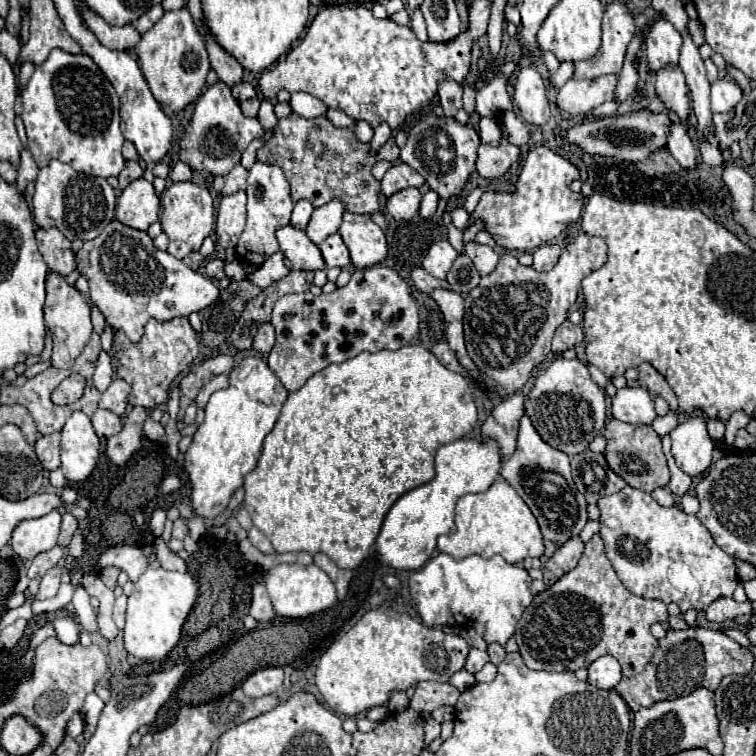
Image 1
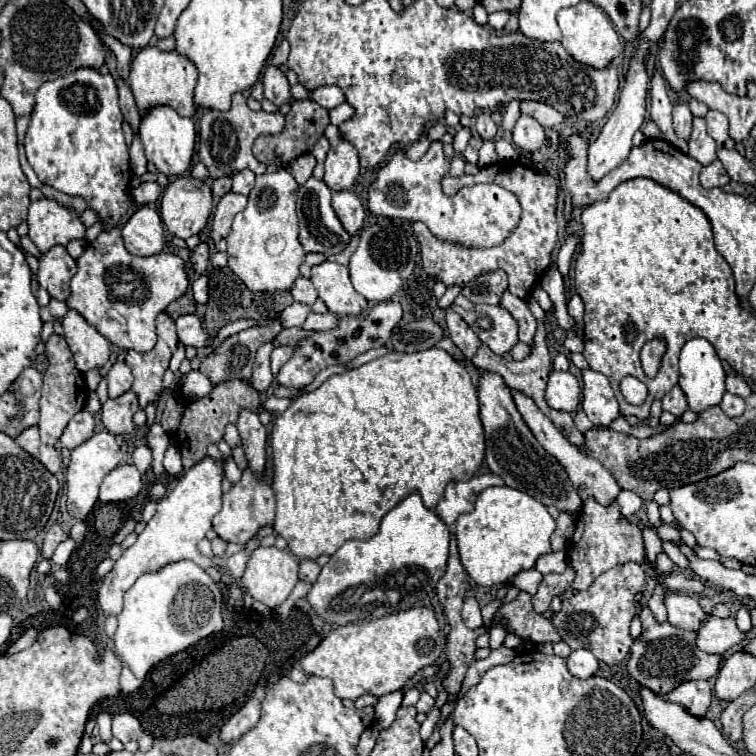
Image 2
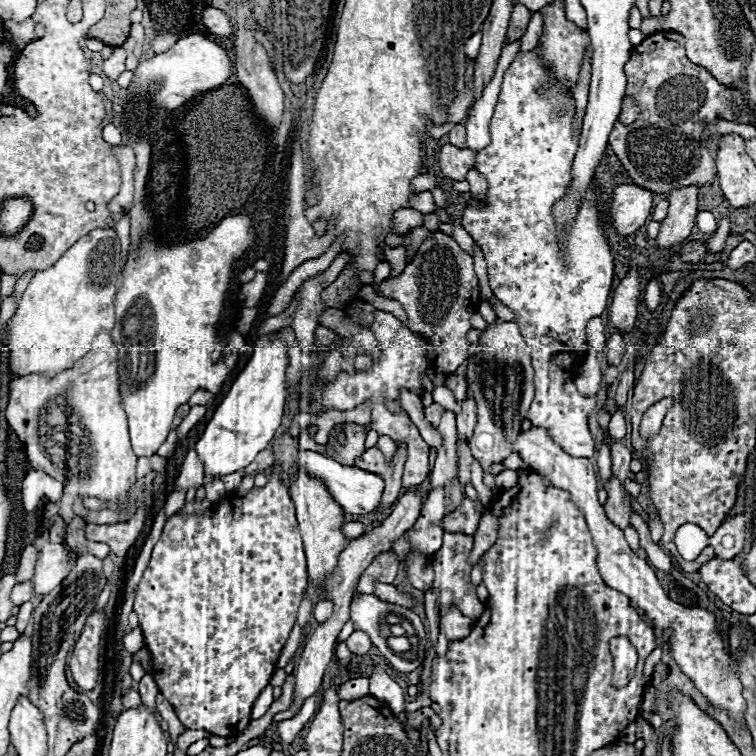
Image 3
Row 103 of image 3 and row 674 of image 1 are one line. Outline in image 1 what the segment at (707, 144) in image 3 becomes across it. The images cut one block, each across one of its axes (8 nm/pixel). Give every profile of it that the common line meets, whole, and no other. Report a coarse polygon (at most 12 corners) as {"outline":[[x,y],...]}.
{"outline":[[668,628],[616,692],[632,712],[716,690],[754,656],[720,630]]}

